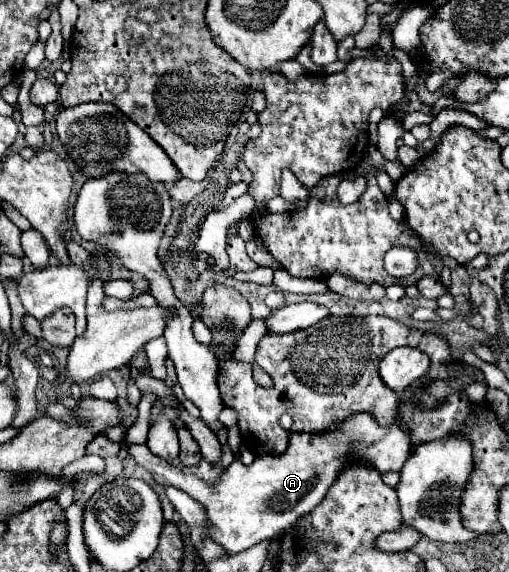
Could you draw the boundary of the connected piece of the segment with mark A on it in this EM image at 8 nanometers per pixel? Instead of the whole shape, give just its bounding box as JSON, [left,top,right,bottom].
[102,401,412,555]

